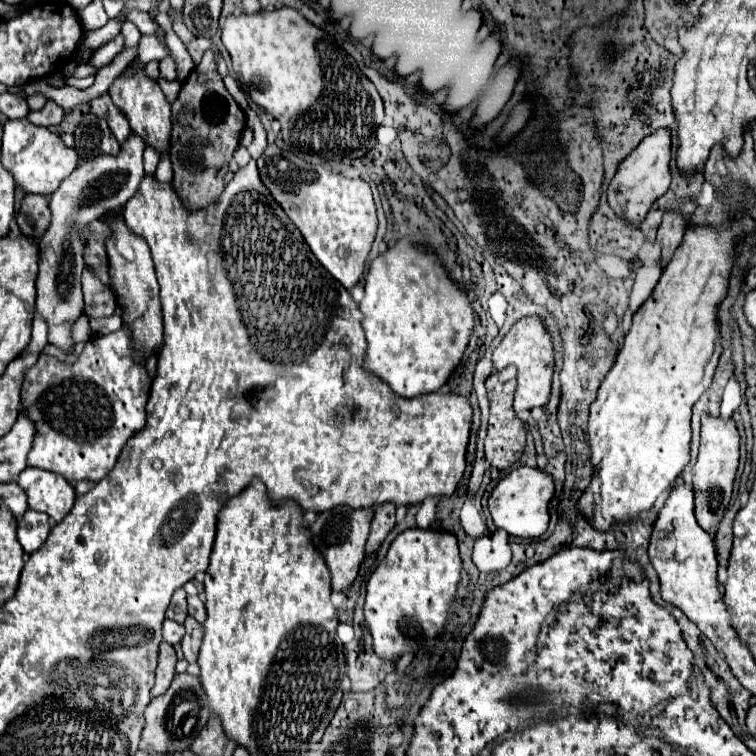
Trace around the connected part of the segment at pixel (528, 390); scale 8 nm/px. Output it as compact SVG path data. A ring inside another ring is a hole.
M536 316L522 318L508 330L508 334L496 346L496 350L492 354L492 362L494 362L496 370L504 370L506 366L516 366L516 370L518 370L518 388L514 394L514 412L530 410L534 406L544 406L548 402L552 372L554 372L552 340Z

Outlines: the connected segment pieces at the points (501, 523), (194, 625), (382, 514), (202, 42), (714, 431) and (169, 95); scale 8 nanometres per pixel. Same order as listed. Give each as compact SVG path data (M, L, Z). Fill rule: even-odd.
M520 466L512 470L508 476L504 476L496 488L492 490L488 498L490 516L496 524L496 528L506 530L512 536L518 538L538 538L548 528L548 504L554 494L554 482L552 476L530 466Z
M192 616L186 618L184 628L186 628L186 634L182 638L182 652L184 652L184 658L192 664L198 658L198 650L200 650L204 632L202 632L202 624L196 622Z
M384 504L384 508L376 508L372 524L370 524L370 536L368 536L368 542L364 548L366 554L372 554L380 548L382 540L394 528L394 522L396 522L394 514L396 514L396 508L392 508L392 504Z
M196 38L188 44L188 52L196 64L200 63L206 48L212 48L212 42L206 38Z
M704 416L700 454L694 464L692 474L694 474L694 504L696 504L694 514L696 514L700 528L704 528L706 532L710 532L714 524L720 524L728 508L728 502L732 496L732 484L734 484L736 468L738 468L738 458L740 458L738 450L740 450L740 436L734 426L734 420Z
M158 78L158 84L160 84L166 100L172 104L172 102L176 100L178 92L180 92L180 84L178 84L178 82L166 82L166 80L162 80L162 78Z

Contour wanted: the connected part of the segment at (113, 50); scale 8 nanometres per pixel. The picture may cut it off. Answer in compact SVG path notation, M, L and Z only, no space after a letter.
M116 36L114 40L110 40L110 42L104 44L102 48L98 48L98 50L90 56L88 64L94 66L96 70L100 70L100 68L108 66L108 64L114 60L114 56L122 52L122 48L124 48L124 38L122 38L122 36Z

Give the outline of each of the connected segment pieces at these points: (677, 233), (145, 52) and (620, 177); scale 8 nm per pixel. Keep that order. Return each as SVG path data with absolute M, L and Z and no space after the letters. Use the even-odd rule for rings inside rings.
M672 212L664 214L662 224L658 228L658 236L656 236L656 240L662 244L660 266L670 262L670 258L674 254L674 248L680 244L682 236L684 236L684 228L686 228L686 222L680 214L672 214Z
M142 36L140 38L140 46L138 46L138 54L130 66L130 72L136 72L140 66L148 64L150 60L164 60L168 56L166 48L160 44L160 40L156 36Z
M660 128L656 130L654 134L646 136L640 146L628 154L620 164L618 164L618 170L608 186L608 204L610 208L620 216L624 218L628 224L632 226L638 226L650 206L668 190L670 186L670 132Z

